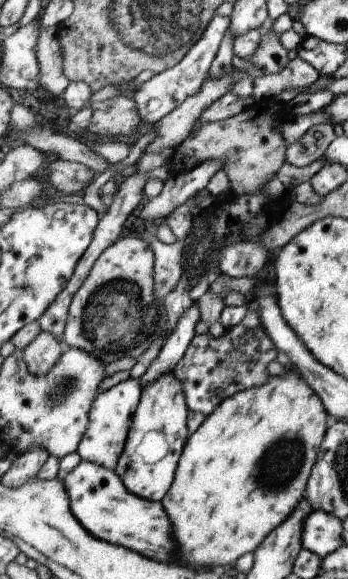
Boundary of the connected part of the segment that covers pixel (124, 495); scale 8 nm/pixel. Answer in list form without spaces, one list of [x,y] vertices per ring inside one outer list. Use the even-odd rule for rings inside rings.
[[[82,460],[64,479],[76,520],[92,535],[109,543],[140,551],[152,559],[166,561],[176,549],[172,523],[161,502],[144,500],[131,493],[114,470]]]

